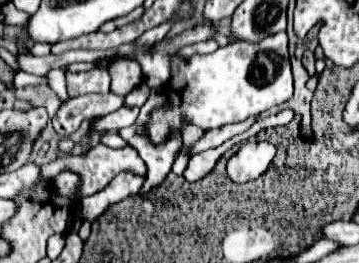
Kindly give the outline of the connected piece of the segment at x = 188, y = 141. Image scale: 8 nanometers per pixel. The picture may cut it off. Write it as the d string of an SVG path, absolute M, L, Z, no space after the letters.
M185 123L181 135L183 147L191 147L203 135L203 131L199 127L195 127L195 125Z

